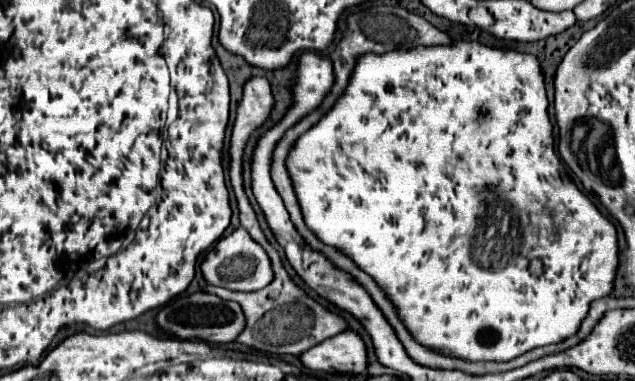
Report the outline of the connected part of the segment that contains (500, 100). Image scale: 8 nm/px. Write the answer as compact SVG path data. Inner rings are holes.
M455 40L447 46L421 46L361 56L349 78L349 88L345 88L335 106L321 116L315 126L293 142L285 162L309 230L313 230L323 244L337 248L351 258L357 268L369 274L391 300L399 320L405 324L413 340L437 354L469 362L509 362L533 348L557 344L575 336L591 302L613 292L613 280L619 266L615 226L599 212L591 198L577 188L555 152L553 126L547 114L545 78L539 58L533 54L499 50L475 40Z

